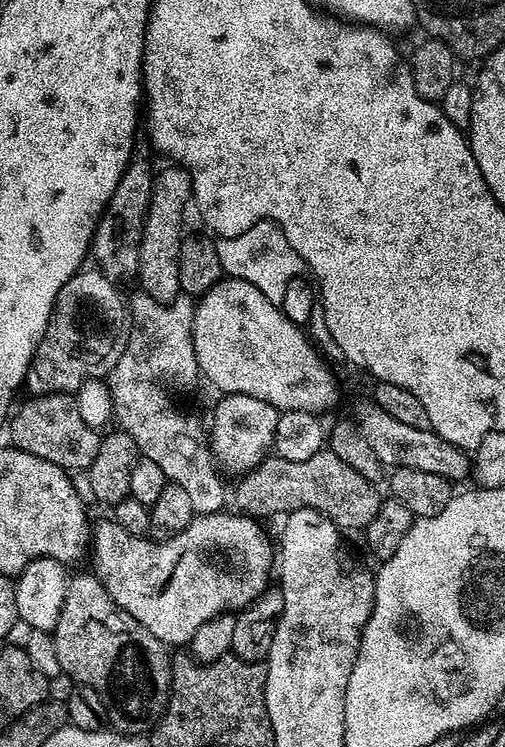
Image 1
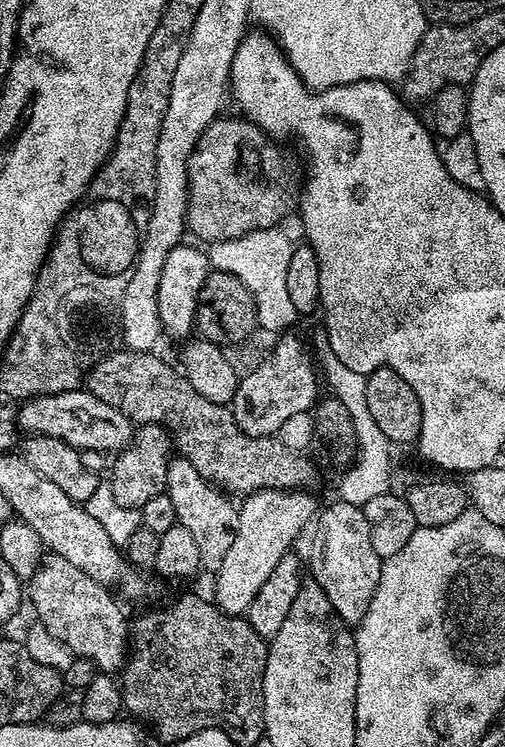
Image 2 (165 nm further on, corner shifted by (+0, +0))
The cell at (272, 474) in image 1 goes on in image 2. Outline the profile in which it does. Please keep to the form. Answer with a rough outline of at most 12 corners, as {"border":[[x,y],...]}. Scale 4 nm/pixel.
{"border":[[113,350],[87,391],[162,425],[205,481],[245,496],[299,491],[316,470],[247,435],[152,352]]}

